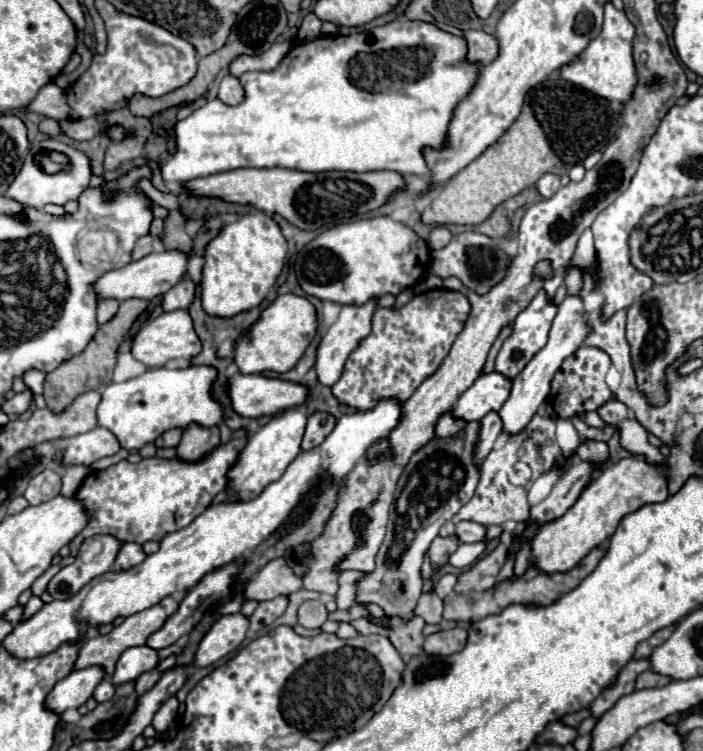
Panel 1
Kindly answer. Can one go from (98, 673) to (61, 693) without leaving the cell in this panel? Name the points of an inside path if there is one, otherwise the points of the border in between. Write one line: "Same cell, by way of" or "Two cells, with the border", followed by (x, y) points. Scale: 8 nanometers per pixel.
Same cell, by way of (78, 677)

